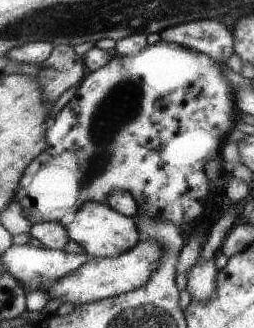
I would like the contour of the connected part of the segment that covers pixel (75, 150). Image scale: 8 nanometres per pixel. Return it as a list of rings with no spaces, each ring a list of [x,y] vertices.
[[[162,40],[155,44],[147,44],[134,54],[118,55],[113,53],[110,62],[106,66],[95,71],[89,71],[85,75],[79,82],[75,96],[57,113],[54,124],[47,128],[45,137],[48,143],[46,148],[25,168],[25,174],[22,175],[16,201],[22,205],[24,214],[33,224],[41,223],[42,221],[60,222],[66,214],[72,214],[72,212],[80,210],[86,202],[104,203],[108,200],[112,191],[122,190],[131,192],[136,197],[140,213],[145,213],[148,217],[162,217],[164,220],[178,226],[190,224],[190,222],[198,220],[200,214],[206,211],[206,198],[208,198],[210,184],[208,184],[208,178],[204,174],[204,166],[206,166],[208,160],[218,158],[220,148],[224,148],[222,144],[224,136],[230,132],[232,126],[235,126],[234,120],[236,120],[234,86],[224,76],[220,63],[214,62],[214,59],[206,56],[206,54]]]

